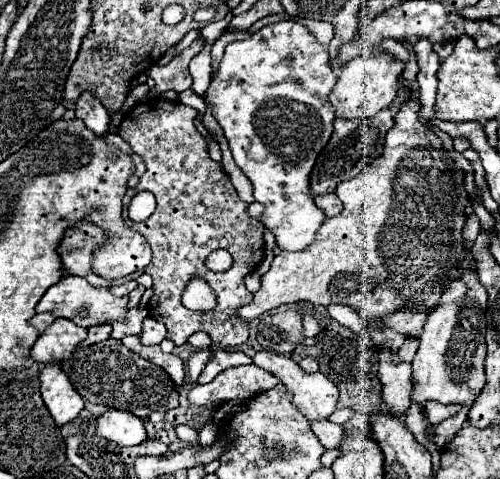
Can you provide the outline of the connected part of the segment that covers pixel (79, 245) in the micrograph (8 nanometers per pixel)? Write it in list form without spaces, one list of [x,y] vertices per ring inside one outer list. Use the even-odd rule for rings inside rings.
[[[81,222],[81,226],[67,230],[61,246],[59,246],[59,256],[63,260],[63,266],[67,274],[81,276],[89,284],[95,287],[109,288],[111,284],[122,284],[122,282],[136,280],[139,273],[133,273],[118,280],[105,280],[91,270],[91,256],[97,244],[105,238],[103,230],[99,226],[93,226],[89,222]]]

